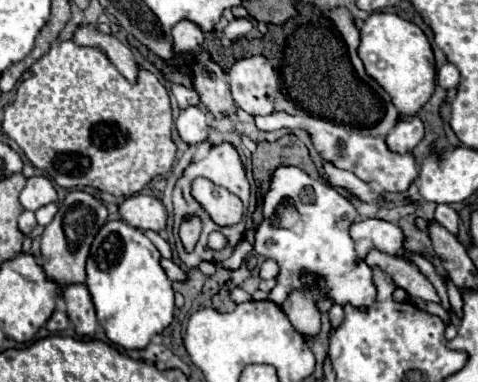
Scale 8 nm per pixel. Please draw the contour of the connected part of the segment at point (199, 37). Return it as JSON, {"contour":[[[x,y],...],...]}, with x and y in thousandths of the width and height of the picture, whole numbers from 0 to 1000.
{"contour":[[[381,52],[360,73],[360,99],[364,99],[364,110],[360,110],[364,136],[389,141],[427,110],[427,84],[406,58]]]}

